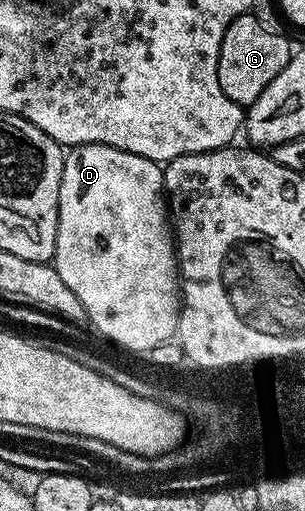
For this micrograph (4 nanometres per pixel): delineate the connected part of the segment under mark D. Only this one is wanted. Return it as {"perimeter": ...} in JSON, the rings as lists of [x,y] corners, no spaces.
{"perimeter":[[[82,143],[80,147],[70,148],[63,160],[63,172],[61,173],[59,224],[57,225],[57,241],[55,242],[53,266],[61,277],[61,281],[65,281],[65,285],[69,285],[69,289],[73,289],[73,293],[77,293],[77,301],[81,301],[89,323],[92,323],[105,338],[112,339],[117,346],[124,347],[127,351],[146,353],[155,346],[172,342],[179,330],[181,276],[177,262],[173,224],[169,218],[169,204],[163,190],[163,173],[160,164],[153,162],[152,159],[146,159],[140,155],[134,155],[128,151],[110,147],[104,143]]]}

